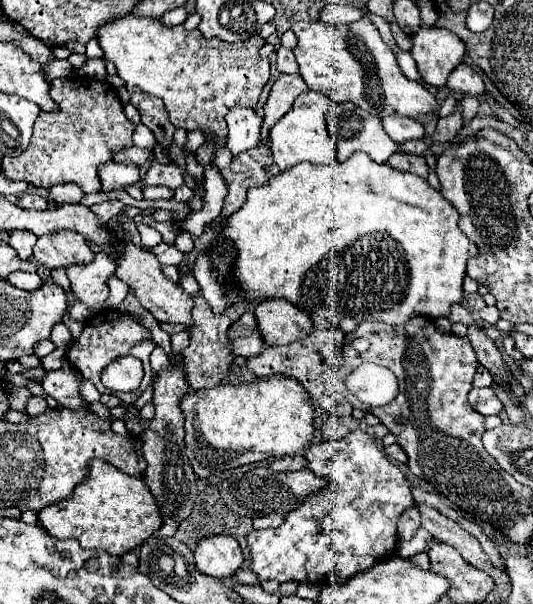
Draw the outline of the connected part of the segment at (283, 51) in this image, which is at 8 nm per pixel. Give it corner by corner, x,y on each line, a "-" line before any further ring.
280,46
276,50
276,68
278,72
286,72
286,74
296,74
298,72
298,64
296,64
296,58
294,58
294,52
290,48
284,48

